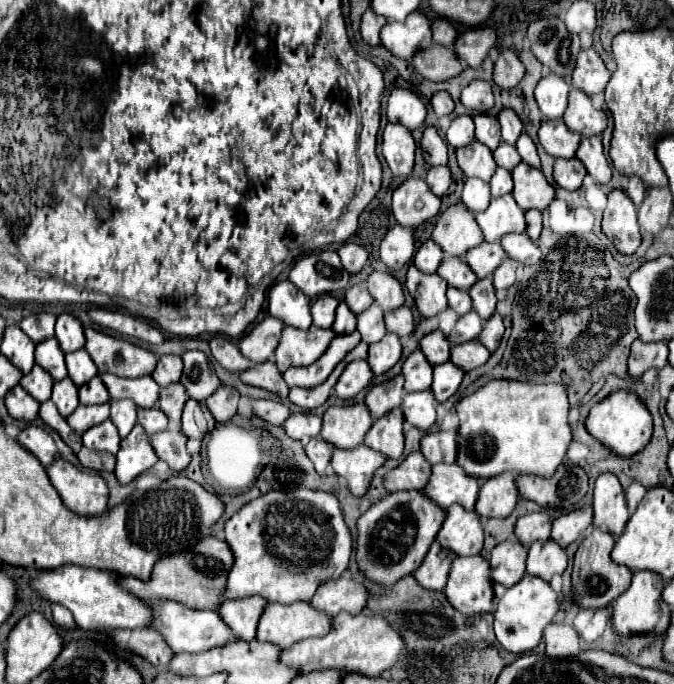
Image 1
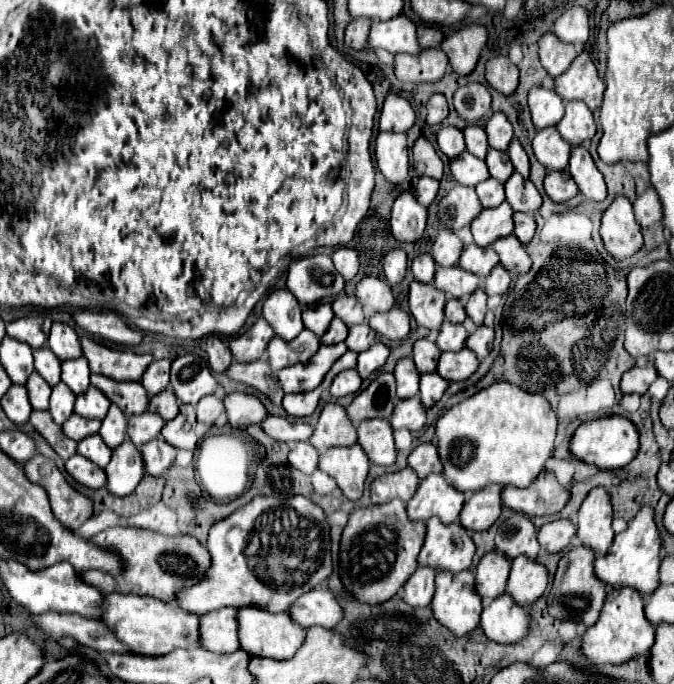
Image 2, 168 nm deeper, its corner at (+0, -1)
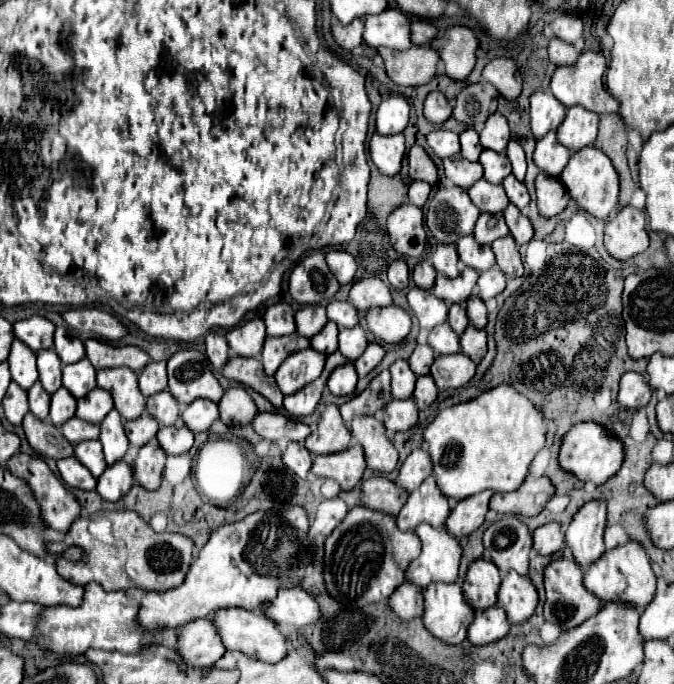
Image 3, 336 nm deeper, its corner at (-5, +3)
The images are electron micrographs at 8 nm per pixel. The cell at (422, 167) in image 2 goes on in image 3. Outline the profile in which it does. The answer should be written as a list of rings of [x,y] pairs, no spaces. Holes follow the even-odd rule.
[[[414,145],[408,153],[408,177],[412,181],[428,181],[430,185],[438,181],[436,165],[420,145]]]

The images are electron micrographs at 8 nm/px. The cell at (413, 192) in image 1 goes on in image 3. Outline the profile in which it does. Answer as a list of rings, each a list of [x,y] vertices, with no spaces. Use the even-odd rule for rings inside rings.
[[[400,205],[388,215],[386,231],[394,251],[400,257],[420,257],[424,251],[424,221],[422,209],[414,205]]]

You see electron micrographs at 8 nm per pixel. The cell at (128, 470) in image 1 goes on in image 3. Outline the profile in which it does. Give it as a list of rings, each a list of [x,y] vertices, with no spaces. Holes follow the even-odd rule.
[[[120,461],[118,465],[108,467],[100,477],[96,491],[106,501],[118,501],[122,495],[126,495],[132,487],[132,473],[130,465],[126,461]]]

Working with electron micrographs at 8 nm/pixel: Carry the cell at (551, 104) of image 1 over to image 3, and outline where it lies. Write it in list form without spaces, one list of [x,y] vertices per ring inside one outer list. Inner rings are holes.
[[[538,91],[530,97],[530,129],[536,139],[544,137],[548,131],[556,131],[564,115],[566,107],[562,107],[552,93]]]

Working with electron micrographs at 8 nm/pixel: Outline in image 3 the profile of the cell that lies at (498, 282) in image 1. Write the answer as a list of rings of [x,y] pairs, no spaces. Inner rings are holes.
[[[492,267],[484,273],[480,273],[478,277],[478,297],[482,297],[482,301],[496,297],[498,293],[502,293],[506,287],[506,277],[502,277],[502,273],[498,273],[498,267]]]

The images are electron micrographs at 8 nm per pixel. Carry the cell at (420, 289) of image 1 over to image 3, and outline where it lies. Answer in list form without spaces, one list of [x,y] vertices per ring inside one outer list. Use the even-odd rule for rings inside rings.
[[[410,289],[408,291],[408,305],[416,315],[420,329],[434,329],[436,325],[446,321],[446,307],[444,301],[438,301],[430,291],[424,289]]]

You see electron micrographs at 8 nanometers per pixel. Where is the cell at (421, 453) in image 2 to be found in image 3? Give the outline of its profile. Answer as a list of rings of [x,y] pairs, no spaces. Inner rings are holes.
[[[416,449],[416,451],[412,451],[408,455],[408,459],[404,461],[404,465],[400,467],[400,475],[396,479],[396,485],[410,493],[410,491],[418,489],[418,485],[422,485],[422,481],[428,475],[432,475],[430,459],[426,457],[424,449]]]

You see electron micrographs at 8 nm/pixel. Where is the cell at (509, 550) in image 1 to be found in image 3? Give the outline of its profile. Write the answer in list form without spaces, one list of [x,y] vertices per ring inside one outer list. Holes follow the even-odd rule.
[[[478,559],[468,567],[466,583],[462,585],[462,593],[468,605],[472,605],[476,611],[484,611],[492,605],[496,605],[496,593],[500,585],[500,573],[490,565],[486,559]]]

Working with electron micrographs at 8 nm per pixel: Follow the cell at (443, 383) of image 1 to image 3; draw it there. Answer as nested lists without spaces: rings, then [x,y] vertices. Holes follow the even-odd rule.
[[[424,375],[424,377],[418,377],[412,397],[414,397],[418,409],[426,409],[428,405],[434,403],[436,393],[438,393],[438,387],[434,385],[434,379],[430,375]]]

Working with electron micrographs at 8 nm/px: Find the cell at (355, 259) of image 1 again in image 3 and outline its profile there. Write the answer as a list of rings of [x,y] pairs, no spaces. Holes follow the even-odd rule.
[[[328,251],[326,253],[326,263],[332,271],[332,275],[338,279],[340,285],[346,285],[346,283],[352,283],[354,279],[354,273],[356,273],[356,261],[350,253],[346,251]]]

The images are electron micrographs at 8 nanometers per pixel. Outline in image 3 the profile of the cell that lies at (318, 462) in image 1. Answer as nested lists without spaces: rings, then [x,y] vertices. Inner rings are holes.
[[[288,443],[286,451],[282,453],[284,467],[302,479],[306,479],[310,471],[310,461],[312,461],[312,455],[306,453],[306,447],[302,443]]]

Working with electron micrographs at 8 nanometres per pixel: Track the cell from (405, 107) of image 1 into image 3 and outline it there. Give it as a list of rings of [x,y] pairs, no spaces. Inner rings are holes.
[[[394,95],[380,103],[380,109],[376,111],[376,131],[380,135],[396,135],[402,133],[408,125],[410,117],[410,105],[402,95]]]

